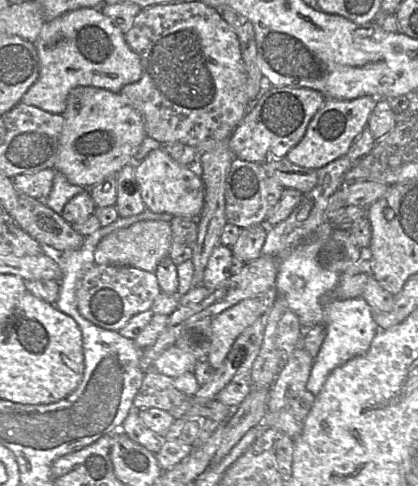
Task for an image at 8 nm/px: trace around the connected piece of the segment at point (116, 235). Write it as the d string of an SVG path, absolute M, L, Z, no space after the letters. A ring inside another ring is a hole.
M140 221L106 235L96 246L94 261L98 265L130 266L155 274L160 261L169 255L171 242L170 222Z

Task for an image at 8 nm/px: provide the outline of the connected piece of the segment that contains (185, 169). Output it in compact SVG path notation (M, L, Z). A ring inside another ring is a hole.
M163 148L151 151L135 168L140 194L147 209L154 213L167 213L197 220L204 206L204 184L201 180L199 159L196 164L183 166L174 161Z

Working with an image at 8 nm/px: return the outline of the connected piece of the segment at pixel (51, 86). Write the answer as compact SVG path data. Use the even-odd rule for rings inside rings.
M98 8L77 9L45 22L34 45L39 58L39 77L22 96L20 103L52 114L62 115L68 94L76 87L90 86L119 93L125 85L139 81L142 76L139 56L126 43L124 33Z

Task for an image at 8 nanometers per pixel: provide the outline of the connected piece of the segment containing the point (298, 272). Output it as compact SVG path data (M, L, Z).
M343 156L317 169L317 184L311 191L302 193L300 203L288 218L276 225L261 224L266 230L261 253L278 261L274 287L278 296L284 299L286 309L292 310L298 316L303 329L318 324L326 328L325 338L313 361L306 384L307 390L315 396L321 392L334 369L367 352L379 330L373 319L373 310L361 296L344 300L333 296L340 274L323 268L318 262L321 248L335 229L325 217L325 208L330 196L345 185L344 176L355 162Z

